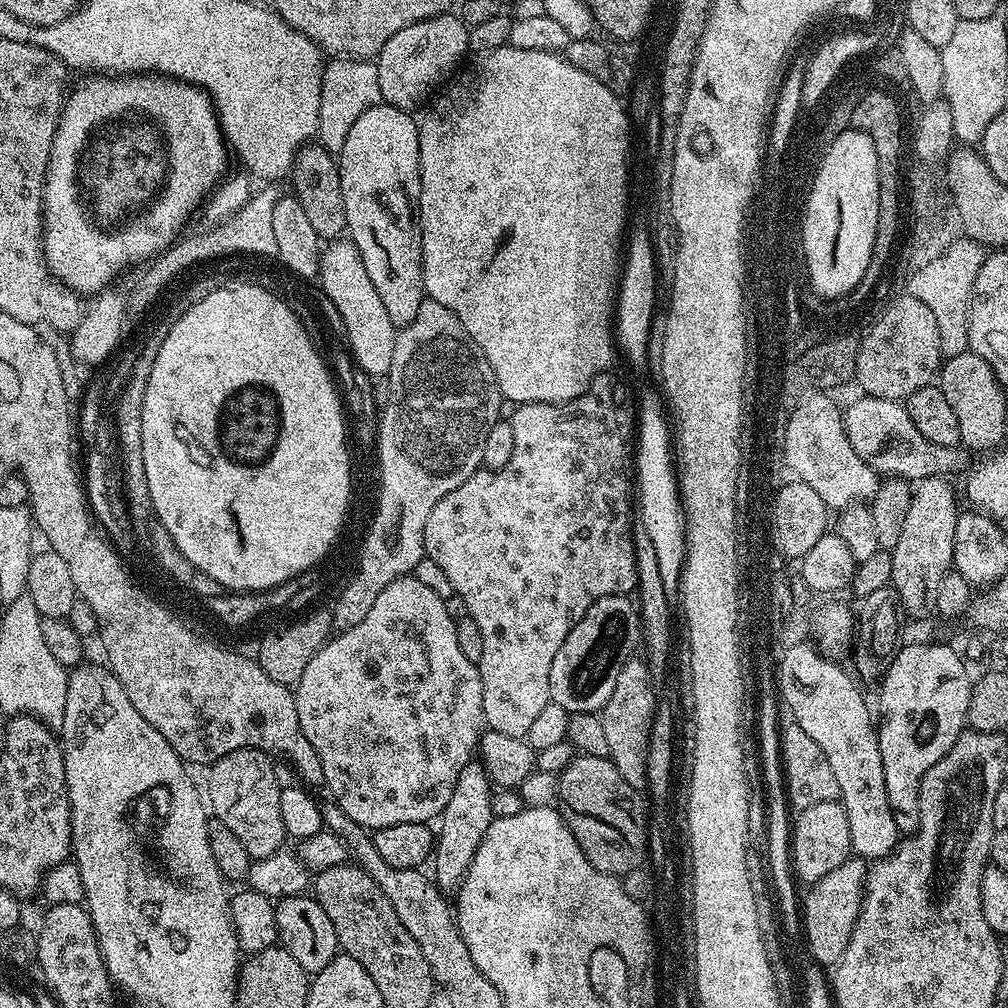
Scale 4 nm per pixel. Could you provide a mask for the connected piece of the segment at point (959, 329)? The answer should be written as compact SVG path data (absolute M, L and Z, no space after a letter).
M956 238L949 243L944 252L937 252L925 259L920 269L908 280L907 295L923 302L938 322L938 338L940 339L940 355L947 358L954 354L969 351L968 347L968 307L972 301L974 278L978 278L978 270L986 255L985 245L977 240Z

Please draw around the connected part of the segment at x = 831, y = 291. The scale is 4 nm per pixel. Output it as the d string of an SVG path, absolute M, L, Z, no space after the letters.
M848 128L837 134L828 145L828 160L824 160L824 172L820 172L820 180L816 180L816 192L812 192L812 208L808 208L808 224L804 228L804 237L808 239L805 265L816 293L827 300L837 300L855 290L870 266L880 213L880 175L878 154L874 150L874 142L870 142L870 134Z

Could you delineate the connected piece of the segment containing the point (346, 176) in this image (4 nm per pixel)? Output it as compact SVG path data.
M383 102L366 110L366 114L359 116L358 122L354 122L350 134L346 134L346 142L338 154L338 167L342 202L346 206L347 235L362 258L362 266L366 266L366 274L370 274L370 282L374 282L374 290L378 290L382 298L382 307L390 317L390 322L394 322L397 330L405 328L410 322L414 322L414 318L418 318L418 306L422 306L426 298L422 238L418 223L420 129L413 113L403 112Z

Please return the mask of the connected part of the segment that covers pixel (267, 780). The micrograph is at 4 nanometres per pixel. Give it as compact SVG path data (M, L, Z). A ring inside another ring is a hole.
M258 748L234 750L211 765L208 792L206 788L206 800L215 819L221 820L230 830L234 830L234 834L238 834L238 842L246 846L253 861L274 854L286 844L282 814L278 810L282 784L276 781L276 772L268 760L271 760L269 753Z

